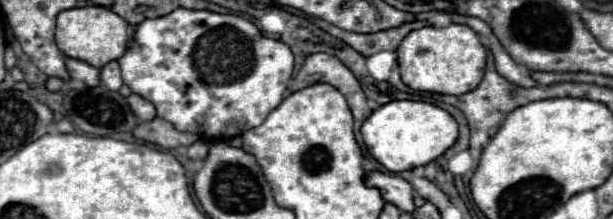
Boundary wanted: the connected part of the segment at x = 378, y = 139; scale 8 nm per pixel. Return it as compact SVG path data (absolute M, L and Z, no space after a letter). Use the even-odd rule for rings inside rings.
M392 100L376 108L362 124L362 140L374 160L390 172L404 172L442 156L458 140L458 122L440 106L414 100Z

